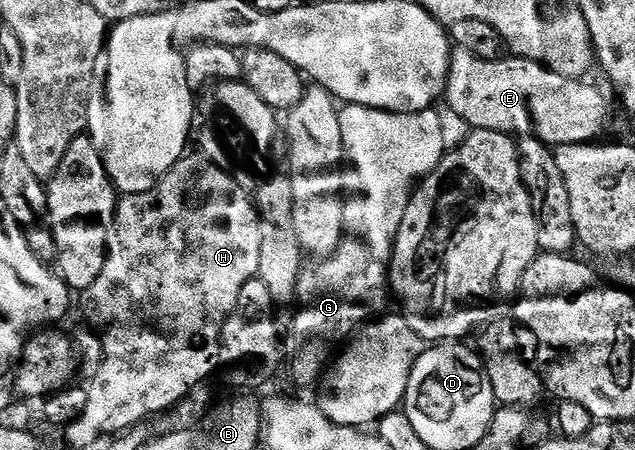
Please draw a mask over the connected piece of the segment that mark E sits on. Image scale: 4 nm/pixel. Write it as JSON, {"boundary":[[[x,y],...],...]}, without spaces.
{"boundary":[[[454,47],[449,53],[449,77],[445,83],[444,103],[467,121],[470,129],[495,130],[516,134],[518,137],[538,136],[544,144],[587,144],[598,139],[609,120],[609,100],[593,84],[584,79],[564,76],[545,64],[520,58],[484,60],[471,50]]]}

